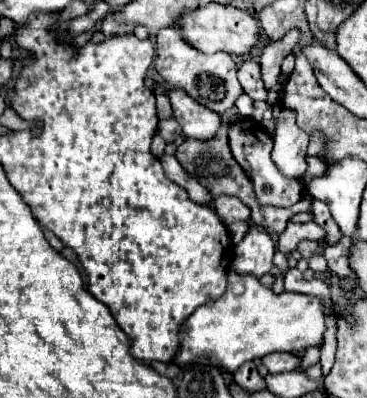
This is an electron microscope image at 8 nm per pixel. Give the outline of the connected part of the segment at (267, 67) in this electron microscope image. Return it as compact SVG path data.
M288 30L288 34L276 42L270 42L262 56L260 56L260 66L262 66L262 80L266 90L270 90L272 86L278 84L280 78L280 64L284 60L284 56L288 56L292 52L292 48L300 42L300 30Z

